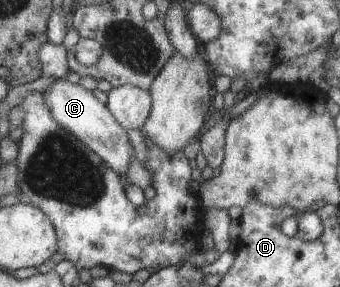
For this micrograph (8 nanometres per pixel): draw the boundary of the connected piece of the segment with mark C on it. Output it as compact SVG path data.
M67 78L55 80L41 92L41 96L60 127L67 129L80 143L90 148L114 173L124 177L130 156L134 153L126 130L114 119L106 104L98 101L92 91L68 82Z

